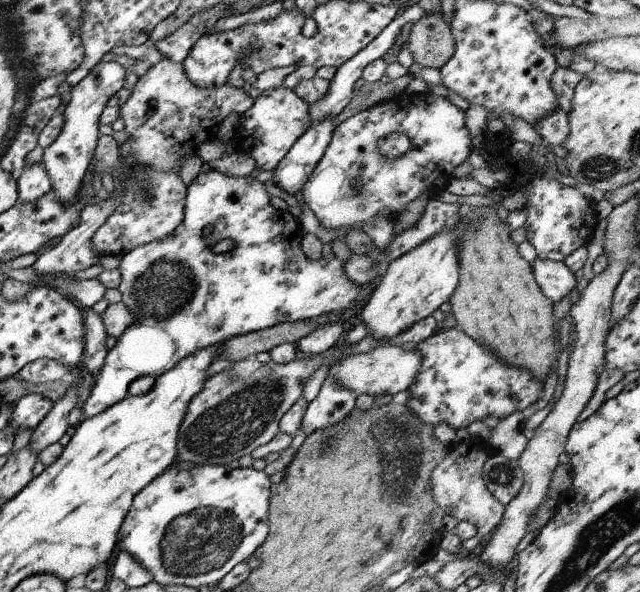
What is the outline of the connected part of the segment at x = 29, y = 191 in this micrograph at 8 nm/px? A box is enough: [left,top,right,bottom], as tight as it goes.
[18,162,51,202]

